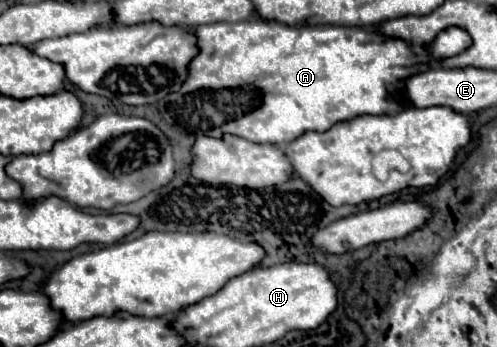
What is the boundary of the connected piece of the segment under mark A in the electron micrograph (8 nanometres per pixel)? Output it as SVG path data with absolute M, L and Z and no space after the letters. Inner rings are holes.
M251 18L243 22L217 22L193 28L197 36L199 54L189 62L189 76L181 84L179 92L171 92L161 100L161 120L171 124L181 134L195 136L241 136L257 144L287 144L299 138L303 132L327 132L333 124L353 120L365 114L395 114L401 110L403 80L419 70L435 66L441 58L455 56L471 46L471 38L461 28L443 30L431 44L431 54L421 56L411 52L407 42L381 38L377 30L361 30L347 26L285 26L279 22L267 22ZM221 90L251 90L257 92L259 102L245 114L225 118L221 122L219 92Z

